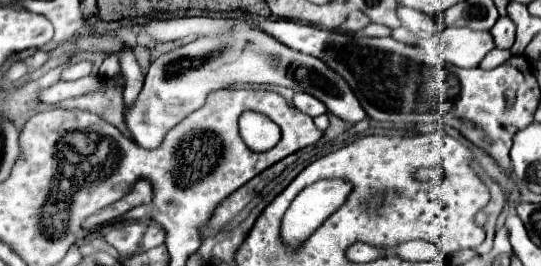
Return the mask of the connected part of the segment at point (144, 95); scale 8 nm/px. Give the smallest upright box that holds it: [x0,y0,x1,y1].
[124,27,366,149]

